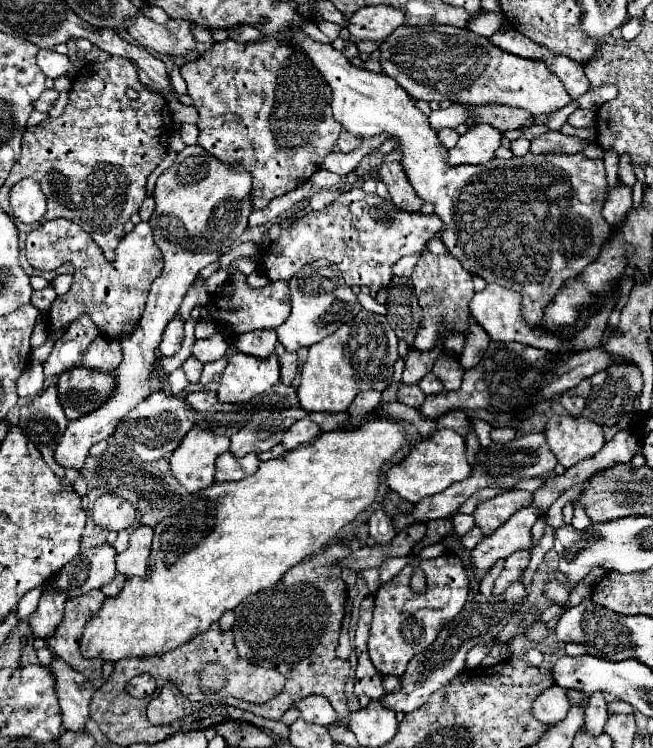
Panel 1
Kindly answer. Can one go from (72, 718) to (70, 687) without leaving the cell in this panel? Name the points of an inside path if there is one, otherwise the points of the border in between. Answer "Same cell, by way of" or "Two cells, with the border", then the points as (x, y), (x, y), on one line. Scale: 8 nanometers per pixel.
Same cell, by way of (70, 705)

